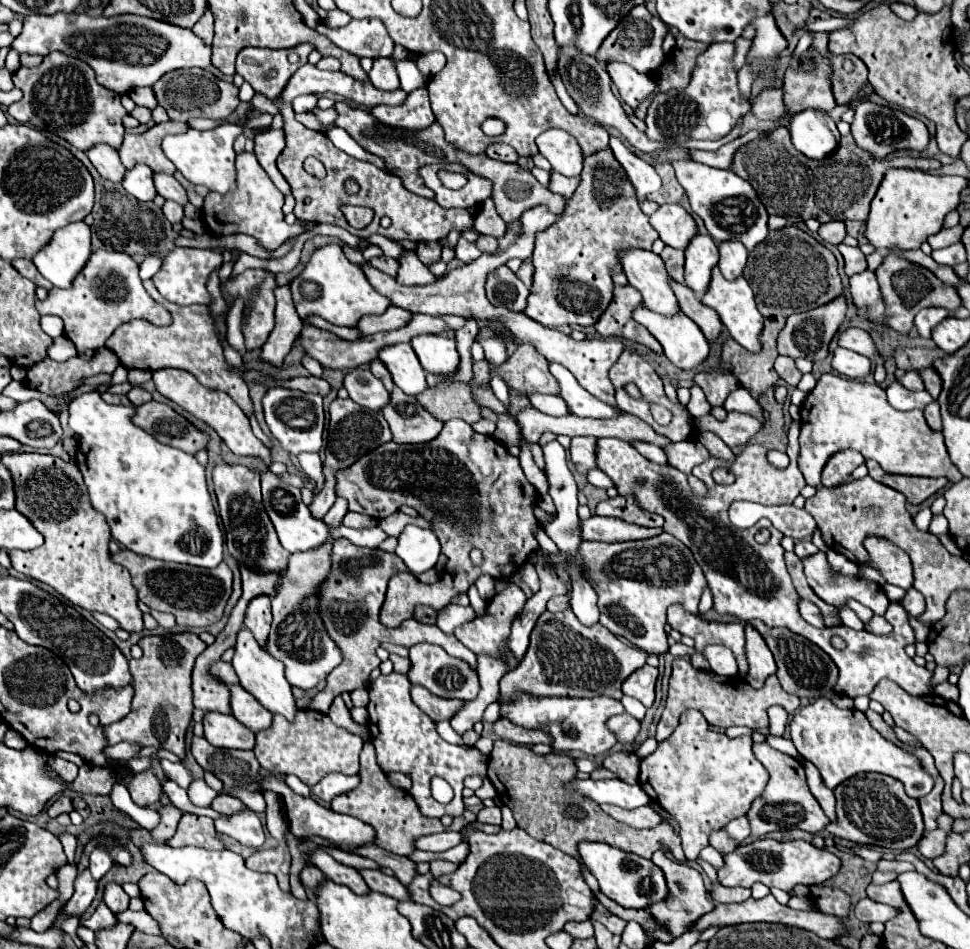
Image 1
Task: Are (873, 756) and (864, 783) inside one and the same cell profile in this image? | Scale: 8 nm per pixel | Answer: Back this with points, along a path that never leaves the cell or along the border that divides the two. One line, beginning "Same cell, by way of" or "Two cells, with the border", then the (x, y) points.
Two cells, with the border (834, 791), (841, 782), (862, 773), (872, 772), (892, 776), (900, 780), (905, 787), (905, 792), (911, 798), (918, 799)

